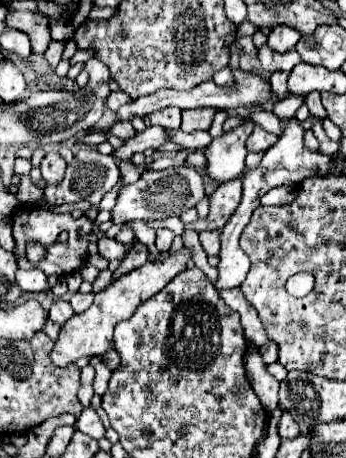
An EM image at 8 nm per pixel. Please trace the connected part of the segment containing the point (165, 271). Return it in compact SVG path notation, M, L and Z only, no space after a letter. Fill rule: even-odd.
M135 220L121 225L112 226L107 232L106 236L114 238L118 234L122 227L131 227L133 229L134 236L139 242L148 247L152 257L157 257L157 261L153 263L145 263L143 267L123 275L121 279L113 281L103 293L97 293L95 295L95 301L93 305L85 311L85 313L79 313L79 315L73 315L65 325L61 325L61 331L59 331L59 337L51 349L51 361L57 365L57 367L67 367L69 363L75 363L77 359L81 357L91 357L91 355L105 355L107 351L113 349L113 329L119 321L123 319L129 319L135 309L149 297L157 295L177 273L185 271L189 265L191 265L191 255L189 251L183 247L179 253L173 253L169 255L169 251L157 251L155 249L154 239L155 231L149 228L144 221Z

